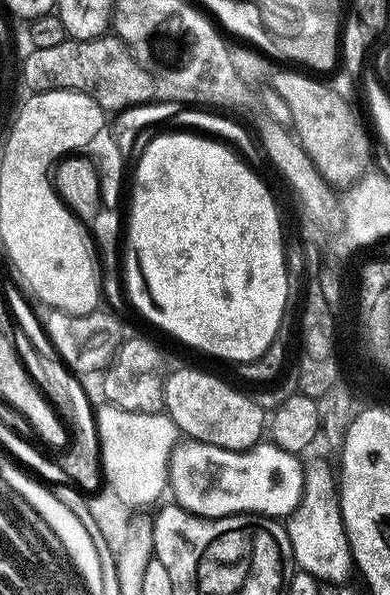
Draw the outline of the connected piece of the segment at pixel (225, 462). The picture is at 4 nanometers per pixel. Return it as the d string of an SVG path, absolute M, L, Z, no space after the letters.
M189 439L178 442L171 453L167 487L177 498L176 506L205 519L246 513L288 517L301 503L304 468L294 452L276 447L272 441L262 441L246 451L228 451Z

